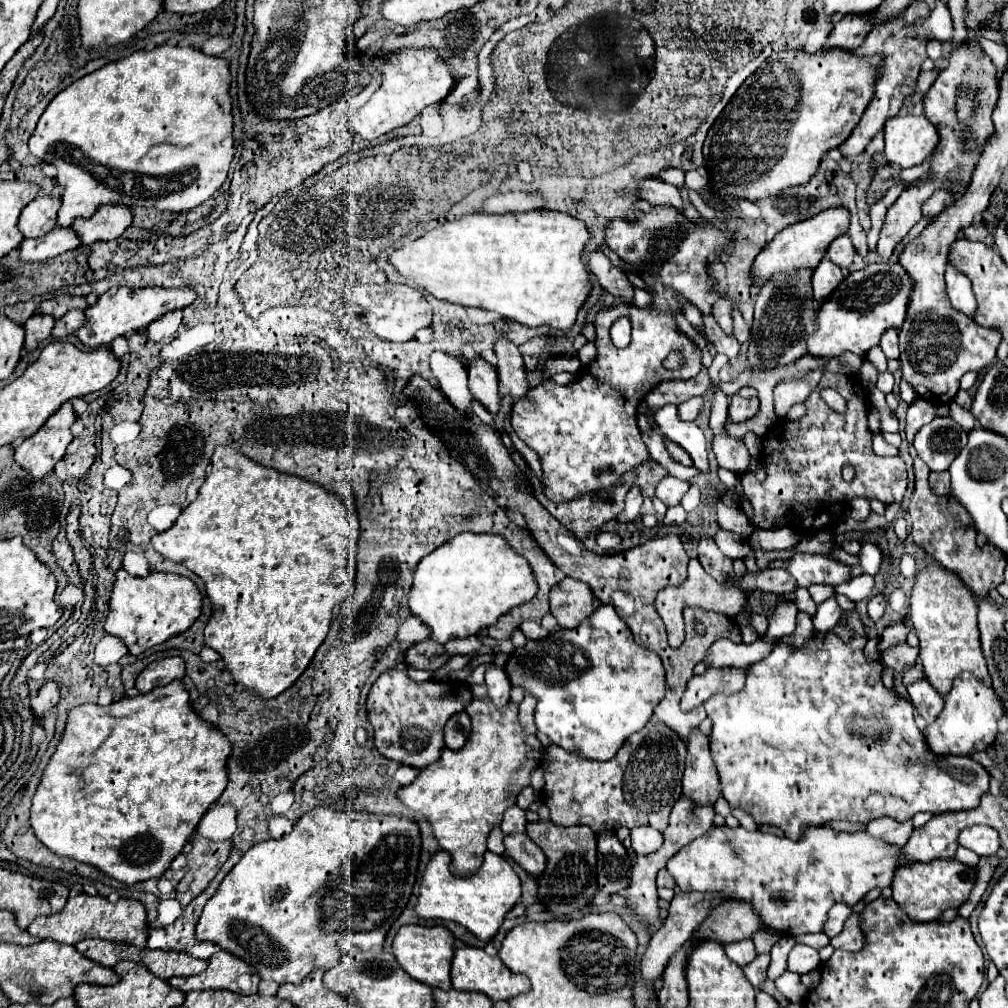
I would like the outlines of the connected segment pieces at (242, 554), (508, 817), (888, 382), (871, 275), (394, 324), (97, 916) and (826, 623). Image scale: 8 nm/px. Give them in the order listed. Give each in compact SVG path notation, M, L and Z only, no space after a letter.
M218 446L212 454L212 470L206 476L206 480L204 480L204 484L198 492L198 498L180 512L180 516L178 516L178 520L174 522L172 528L168 528L162 534L152 536L152 540L150 540L152 548L158 554L162 554L168 560L186 564L188 570L192 570L196 576L202 578L204 588L206 588L206 596L212 602L212 616L210 616L210 620L204 628L204 644L220 654L224 668L232 674L236 684L242 684L246 690L252 690L260 698L274 698L298 680L298 676L306 670L314 652L318 650L318 646L322 644L322 640L328 634L332 608L336 604L340 604L342 600L346 600L350 586L354 586L354 574L352 574L352 570L348 570L348 544L356 542L358 524L348 522L348 514L350 514L350 510L348 510L346 502L342 498L338 498L336 494L326 492L318 484L312 484L312 482L302 480L298 476L282 474L278 470L250 462L248 458L242 456L242 452L236 452L230 446Z
M516 804L510 806L510 808L506 808L500 828L502 828L504 834L524 832L524 828L526 828L526 814L524 814L524 810L520 810Z
M882 372L882 374L878 376L876 388L878 388L882 394L890 394L892 388L894 388L894 376L892 376L890 372Z
M876 262L852 272L824 302L820 302L814 316L814 334L810 334L806 340L806 354L814 358L828 358L832 354L838 356L840 352L864 356L880 342L884 328L900 328L910 290L912 282L898 262Z
M386 282L382 286L360 284L360 286L346 288L342 292L342 298L346 300L346 304L362 306L362 310L364 310L362 320L368 326L368 330L388 342L412 340L416 330L426 328L432 322L432 308L424 300L424 296L418 290L404 286L404 284L390 284L390 282Z
M78 894L76 898L68 898L62 912L52 916L40 916L28 926L30 936L40 940L52 940L58 944L76 944L86 938L102 938L116 944L132 944L136 948L146 946L146 910L138 900L120 898L116 904L108 902L102 896Z
M828 598L826 602L818 604L818 610L816 610L816 616L814 616L814 628L816 630L828 630L828 628L834 628L836 622L840 620L840 614L842 614L842 608L838 606L836 598Z

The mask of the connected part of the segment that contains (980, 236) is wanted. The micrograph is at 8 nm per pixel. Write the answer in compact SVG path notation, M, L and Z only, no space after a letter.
M974 222L970 224L968 228L964 228L964 236L968 240L974 240L974 242L984 242L988 246L994 246L994 240L992 240L992 234L984 228L982 222Z

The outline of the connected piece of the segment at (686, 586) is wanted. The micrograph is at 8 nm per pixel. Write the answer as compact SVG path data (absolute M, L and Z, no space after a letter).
M692 558L690 564L688 564L688 580L684 580L684 584L680 586L666 586L662 588L658 594L656 594L656 610L660 614L660 618L664 620L666 624L666 632L668 632L668 644L672 648L678 648L684 640L684 624L682 624L682 610L686 606L692 606L692 608L704 608L704 610L712 610L712 612L722 612L726 616L736 616L742 612L742 608L750 608L748 600L746 600L746 594L742 592L736 592L734 588L724 588L722 584L718 584L716 580L712 580L712 576L708 576L704 572L704 568L700 566L698 558Z

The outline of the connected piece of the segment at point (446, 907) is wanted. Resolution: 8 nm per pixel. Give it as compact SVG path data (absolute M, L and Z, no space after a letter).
M442 850L430 858L420 882L420 896L414 908L416 914L424 920L456 922L464 926L468 932L472 932L478 940L490 942L496 936L504 916L520 900L520 878L502 856L492 852L484 854L484 864L470 878L452 876L448 864L450 856Z

